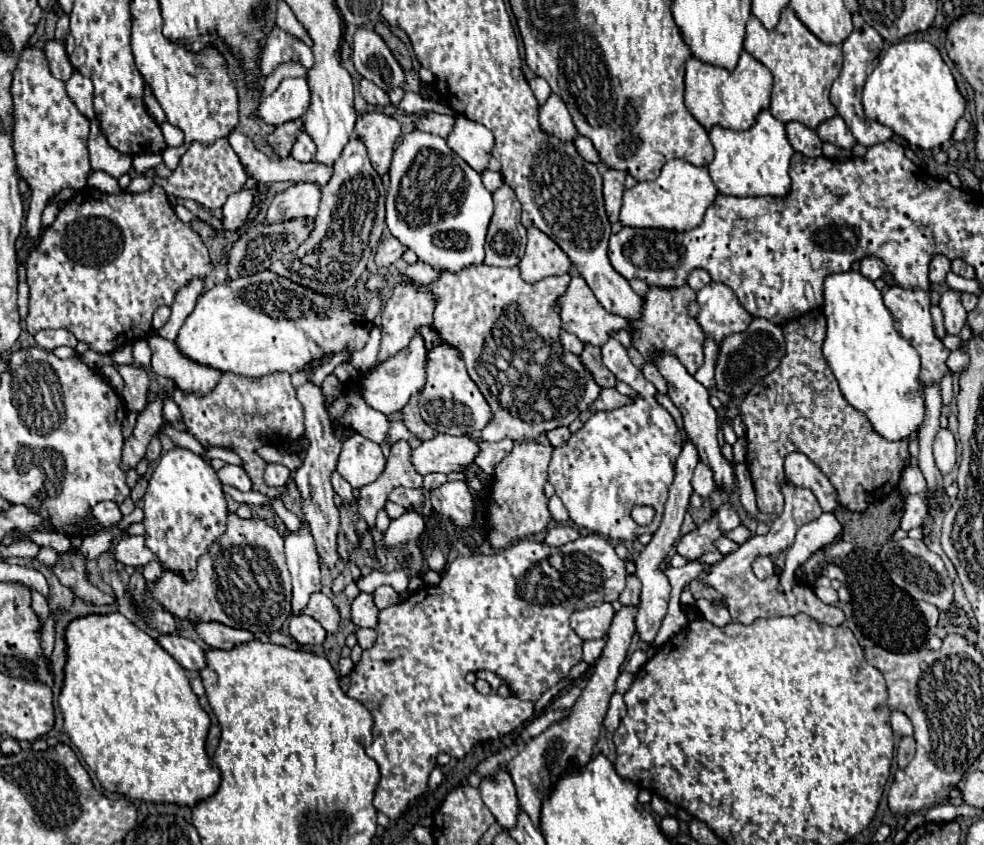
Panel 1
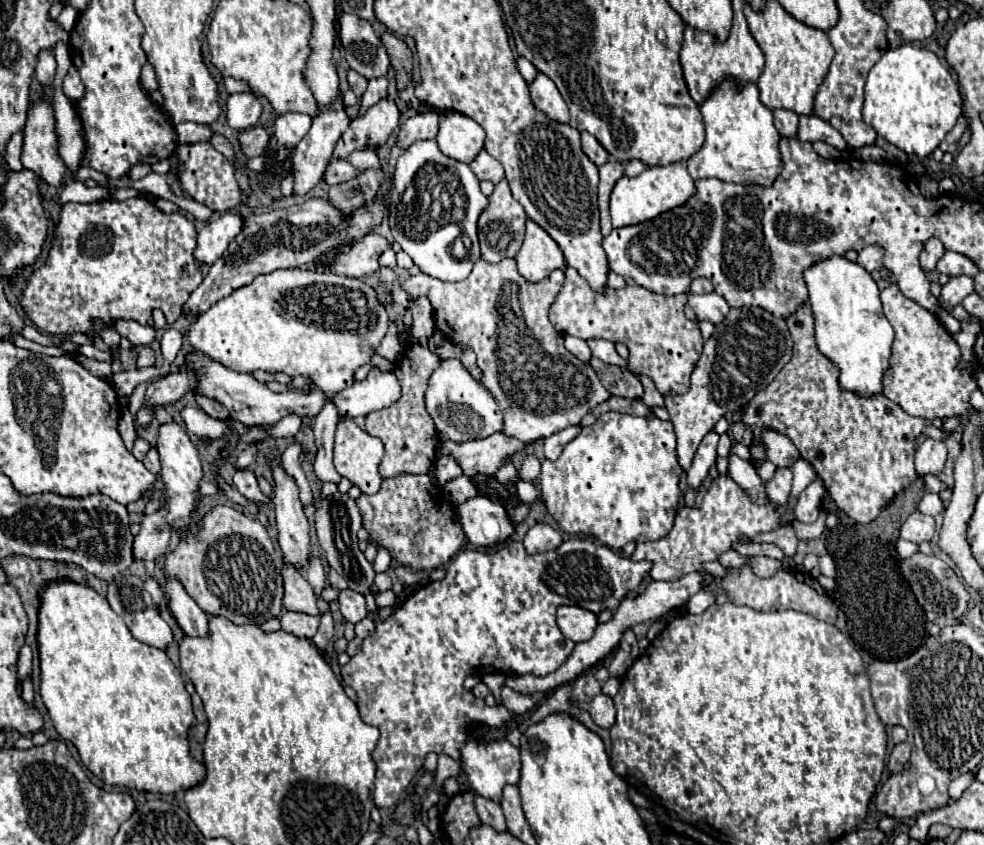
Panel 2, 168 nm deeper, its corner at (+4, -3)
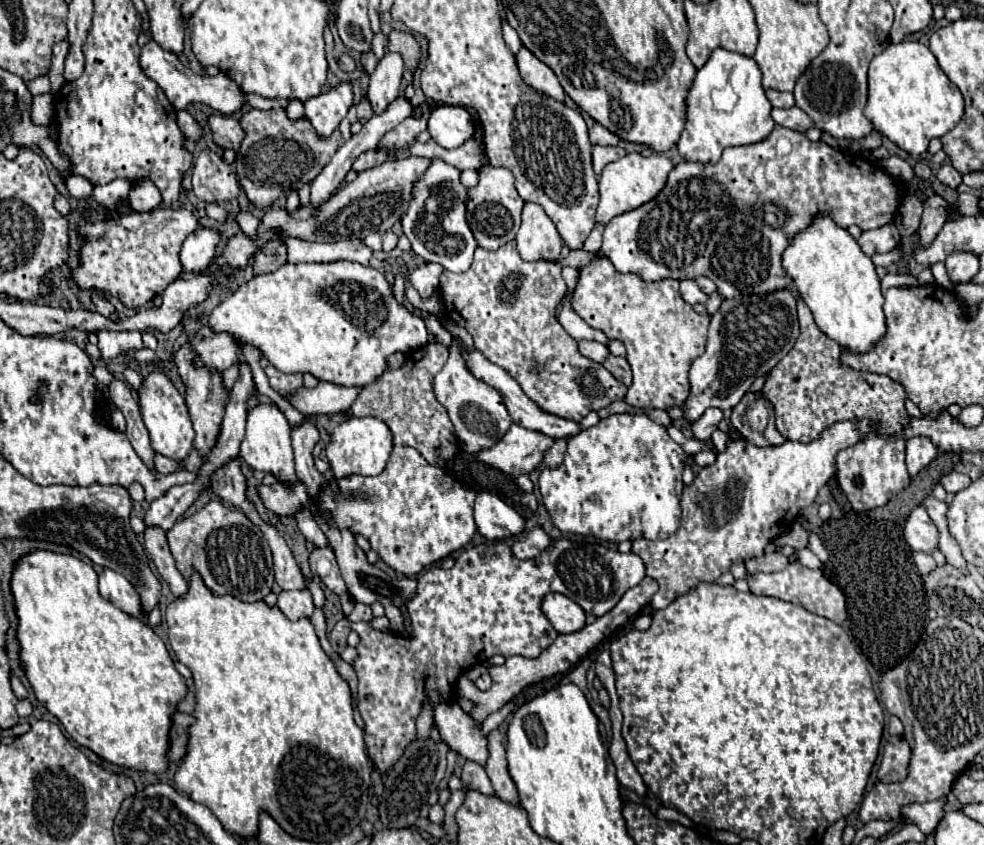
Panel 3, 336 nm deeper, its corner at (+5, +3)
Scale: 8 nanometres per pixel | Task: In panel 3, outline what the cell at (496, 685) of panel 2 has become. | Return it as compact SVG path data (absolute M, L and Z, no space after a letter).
M440 703L434 709L434 723L446 745L468 761L486 765L488 761L488 737L482 733L482 721L474 721L456 703Z

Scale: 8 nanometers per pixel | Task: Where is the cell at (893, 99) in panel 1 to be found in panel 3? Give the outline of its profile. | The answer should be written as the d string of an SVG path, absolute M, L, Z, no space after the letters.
M902 41L898 45L888 45L880 55L870 61L868 69L868 103L864 107L864 115L872 121L874 129L896 143L900 149L918 157L928 149L930 139L942 137L950 129L958 125L964 113L964 99L958 87L948 79L948 75L940 69L932 51L918 41Z

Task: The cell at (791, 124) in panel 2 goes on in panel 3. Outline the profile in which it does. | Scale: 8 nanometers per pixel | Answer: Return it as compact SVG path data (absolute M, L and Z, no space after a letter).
M768 89L766 95L768 95L768 101L772 103L772 107L778 107L778 109L790 109L790 107L794 107L794 95L792 93L782 93L782 91Z

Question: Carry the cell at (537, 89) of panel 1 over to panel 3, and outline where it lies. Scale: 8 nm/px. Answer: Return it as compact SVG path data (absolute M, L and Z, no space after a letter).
M504 21L504 27L502 27L502 31L504 31L504 41L506 41L506 45L510 47L510 51L516 55L518 53L518 49L522 49L522 41L520 41L520 37L518 37L518 33Z

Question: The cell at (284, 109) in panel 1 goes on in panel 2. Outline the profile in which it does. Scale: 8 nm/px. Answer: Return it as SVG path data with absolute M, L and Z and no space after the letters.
M231 93L225 101L227 125L233 129L249 129L257 123L261 115L261 103L251 93Z

